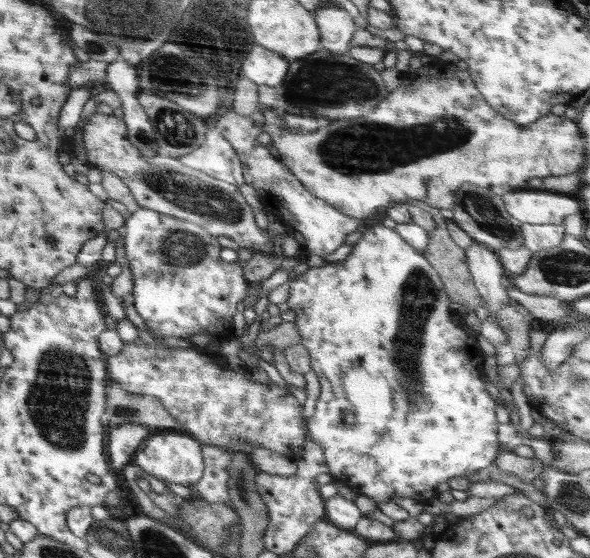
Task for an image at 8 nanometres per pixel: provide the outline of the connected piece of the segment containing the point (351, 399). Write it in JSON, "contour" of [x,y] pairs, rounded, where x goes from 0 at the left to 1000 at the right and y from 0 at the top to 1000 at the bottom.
{"contour":[[[649,401],[631,405],[631,409],[622,410],[620,416],[615,418],[603,437],[597,439],[595,450],[597,452],[593,452],[593,459],[590,459],[585,468],[580,466],[578,470],[549,473],[549,477],[542,477],[542,480],[525,480],[522,482],[522,487],[515,487],[515,491],[503,495],[500,502],[495,500],[490,505],[492,520],[485,541],[488,543],[488,552],[492,552],[492,556],[498,559],[498,566],[502,566],[502,575],[498,581],[502,582],[502,588],[505,590],[505,595],[510,602],[510,611],[507,615],[524,631],[527,661],[532,663],[536,674],[539,674],[539,681],[544,692],[542,710],[537,713],[532,744],[519,751],[520,769],[524,771],[527,789],[542,799],[542,803],[547,806],[549,824],[553,826],[558,849],[569,860],[580,864],[586,871],[598,875],[608,884],[608,887],[627,892],[627,896],[631,896],[631,900],[636,903],[642,900],[658,900],[666,889],[673,889],[700,892],[720,907],[727,898],[731,898],[732,892],[744,889],[746,884],[741,880],[739,873],[742,867],[746,867],[746,864],[758,864],[761,857],[769,857],[771,853],[786,855],[798,851],[808,842],[824,839],[824,835],[834,832],[834,828],[837,828],[839,821],[844,817],[846,792],[842,787],[842,767],[846,758],[841,753],[842,749],[837,738],[842,728],[842,720],[841,717],[836,717],[827,701],[824,701],[820,692],[822,688],[819,686],[817,679],[814,679],[820,670],[817,663],[822,636],[814,627],[814,622],[810,622],[807,616],[807,599],[803,599],[798,591],[793,591],[783,579],[775,582],[769,579],[769,575],[766,575],[763,554],[759,552],[759,548],[763,548],[761,530],[753,520],[751,505],[747,504],[744,493],[739,489],[739,484],[732,480],[717,455],[708,453],[707,448],[700,441],[695,441],[695,437],[692,437],[668,410],[651,407]]]}

